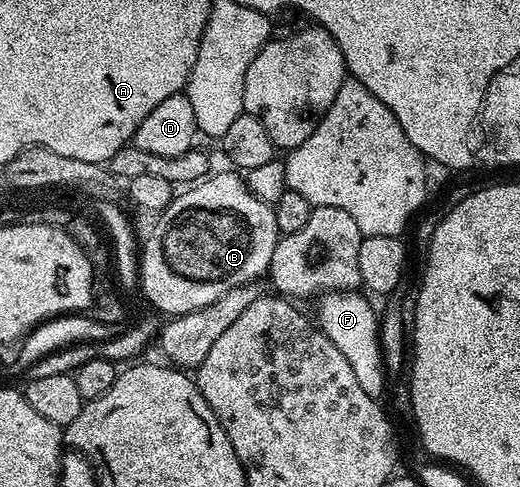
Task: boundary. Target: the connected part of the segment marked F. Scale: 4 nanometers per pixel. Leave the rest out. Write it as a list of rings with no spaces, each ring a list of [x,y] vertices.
[[[333,290],[330,294],[318,299],[319,318],[317,325],[333,344],[337,344],[337,352],[349,360],[349,368],[353,368],[353,376],[357,376],[357,384],[361,384],[364,392],[376,400],[382,399],[383,385],[389,381],[385,373],[383,348],[379,340],[381,329],[377,310],[370,306],[355,290]]]

